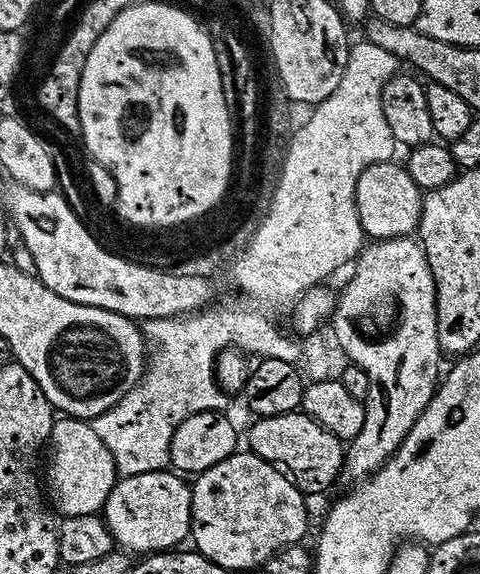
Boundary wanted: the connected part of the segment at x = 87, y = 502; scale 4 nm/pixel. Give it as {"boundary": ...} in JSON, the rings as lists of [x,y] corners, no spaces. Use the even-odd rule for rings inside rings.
{"boundary":[[[85,420],[76,425],[58,425],[58,453],[48,455],[50,466],[45,466],[44,481],[48,486],[48,501],[55,514],[63,518],[96,517],[105,510],[119,480],[113,455],[100,441],[96,431]]]}

